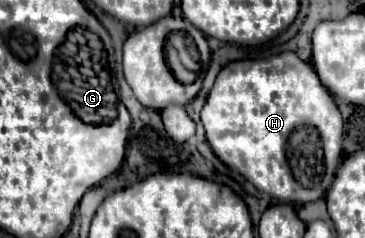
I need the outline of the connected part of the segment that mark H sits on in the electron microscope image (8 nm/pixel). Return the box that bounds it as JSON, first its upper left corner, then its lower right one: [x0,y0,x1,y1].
[202,52,344,204]

